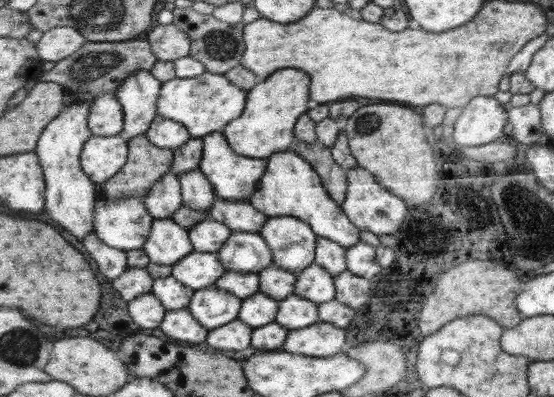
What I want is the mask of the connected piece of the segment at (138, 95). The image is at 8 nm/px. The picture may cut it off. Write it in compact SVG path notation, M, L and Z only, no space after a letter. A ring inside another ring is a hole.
M140 70L119 84L115 97L125 113L125 125L119 134L125 139L144 134L157 114L158 93L162 82L149 71Z

